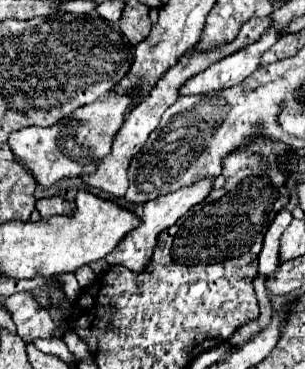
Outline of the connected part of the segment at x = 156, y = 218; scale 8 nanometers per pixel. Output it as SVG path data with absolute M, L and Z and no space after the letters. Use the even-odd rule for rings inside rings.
M201 179L201 181L197 181L197 183L189 185L189 187L183 187L183 189L175 191L175 193L163 195L163 197L157 197L157 199L145 203L145 207L143 207L145 213L143 213L143 219L141 219L139 227L135 227L133 231L129 231L129 235L125 235L125 239L121 239L121 243L105 257L105 261L107 261L109 265L123 265L123 267L127 267L127 269L133 271L133 273L143 271L143 269L149 265L149 261L151 261L157 235L159 235L163 229L171 227L171 225L173 225L181 215L185 215L193 205L201 203L201 201L207 197L207 193L211 191L211 185L213 185L213 179Z

